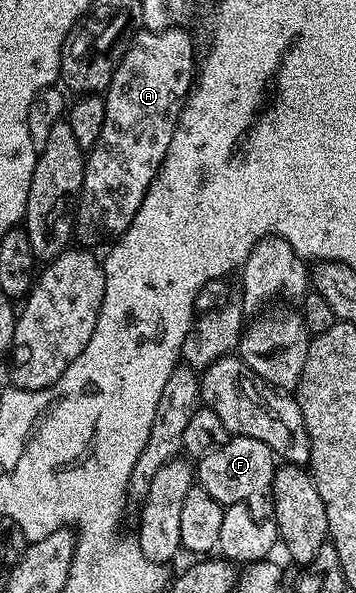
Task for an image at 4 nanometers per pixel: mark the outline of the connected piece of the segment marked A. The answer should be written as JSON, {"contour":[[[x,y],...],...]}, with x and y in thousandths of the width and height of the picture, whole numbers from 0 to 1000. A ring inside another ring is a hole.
{"contour":[[[514,47],[388,54],[343,88],[334,113],[303,150],[292,152],[298,199],[289,201],[275,238],[247,253],[233,315],[211,347],[211,400],[242,415],[261,417],[270,406],[315,408],[357,390],[413,329],[419,314],[441,300],[452,277],[463,273],[486,224],[497,218],[497,204],[520,182],[520,167],[548,142],[542,62]]]}

